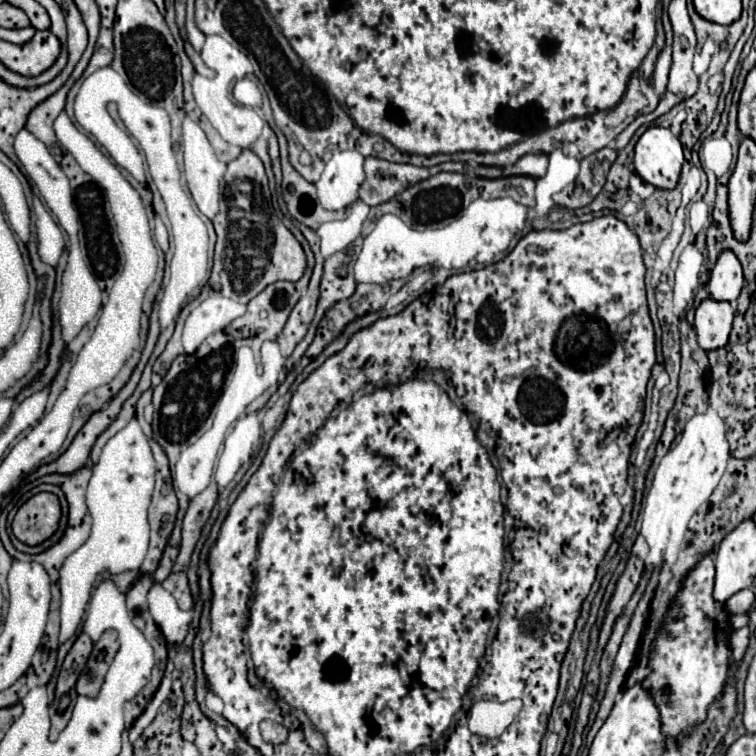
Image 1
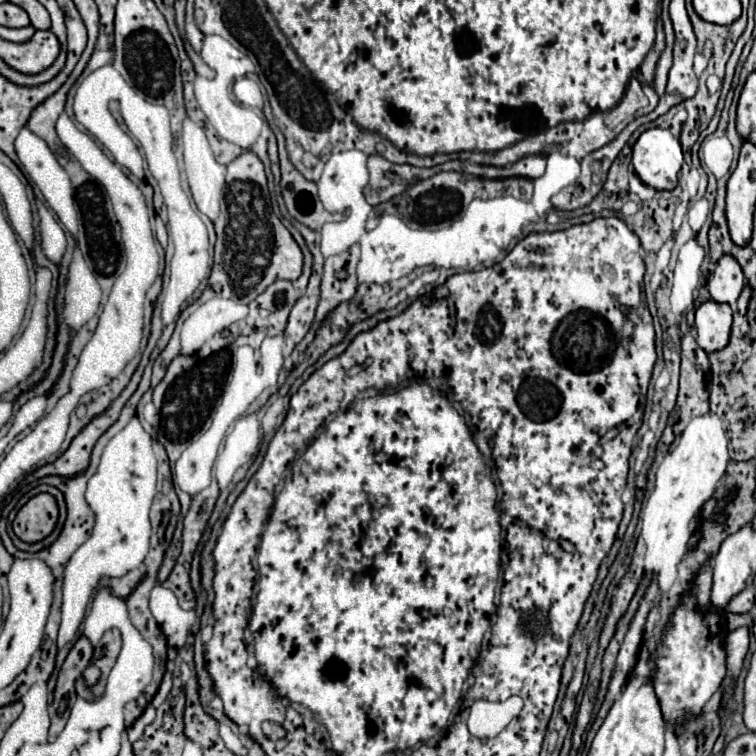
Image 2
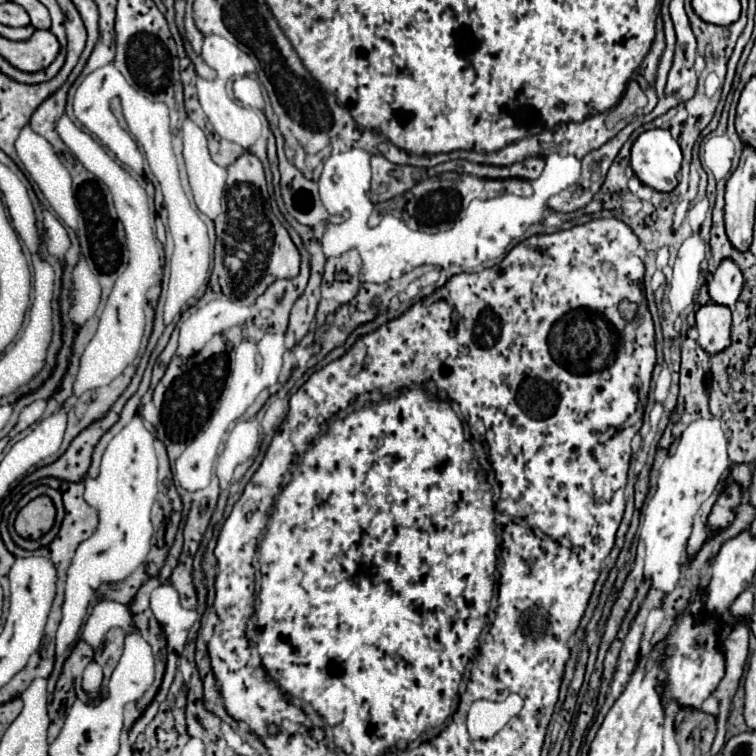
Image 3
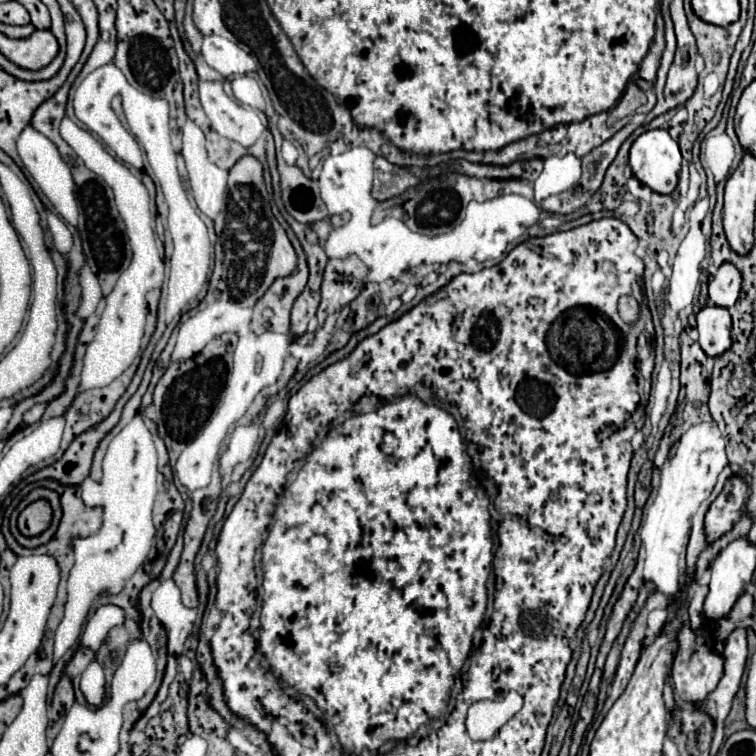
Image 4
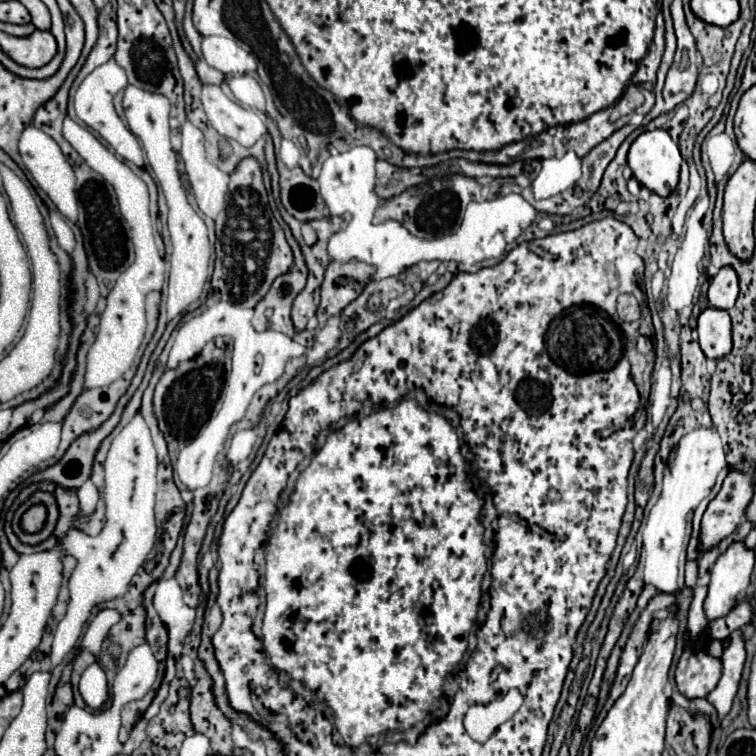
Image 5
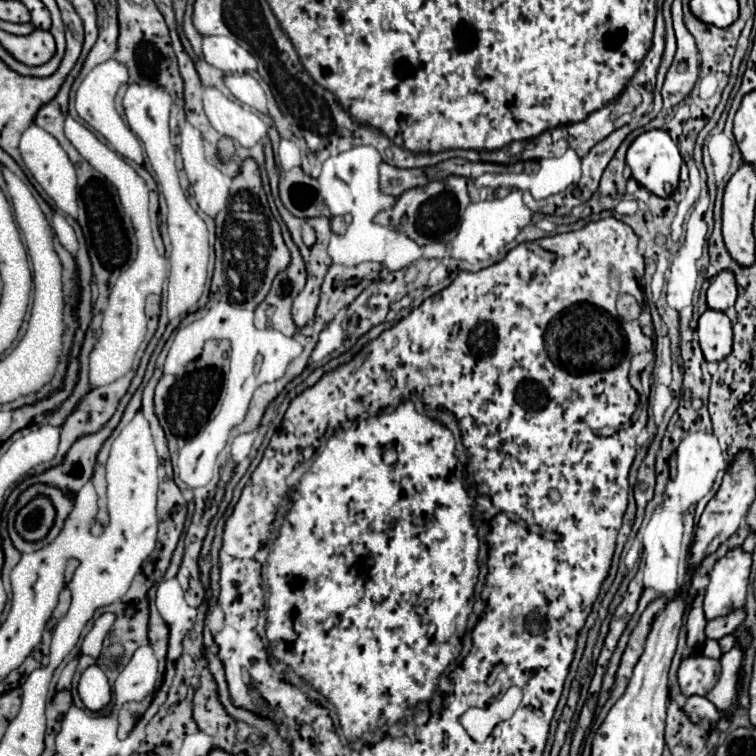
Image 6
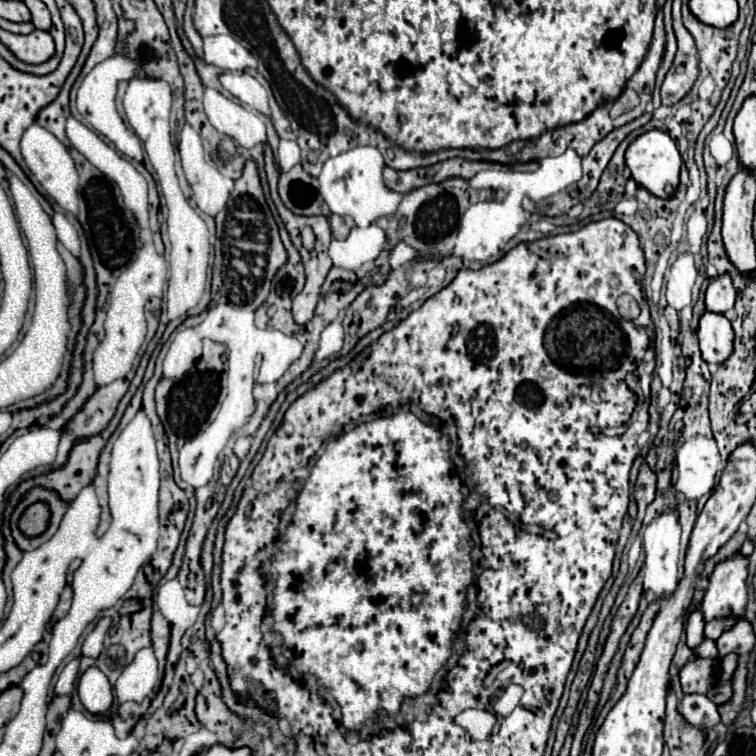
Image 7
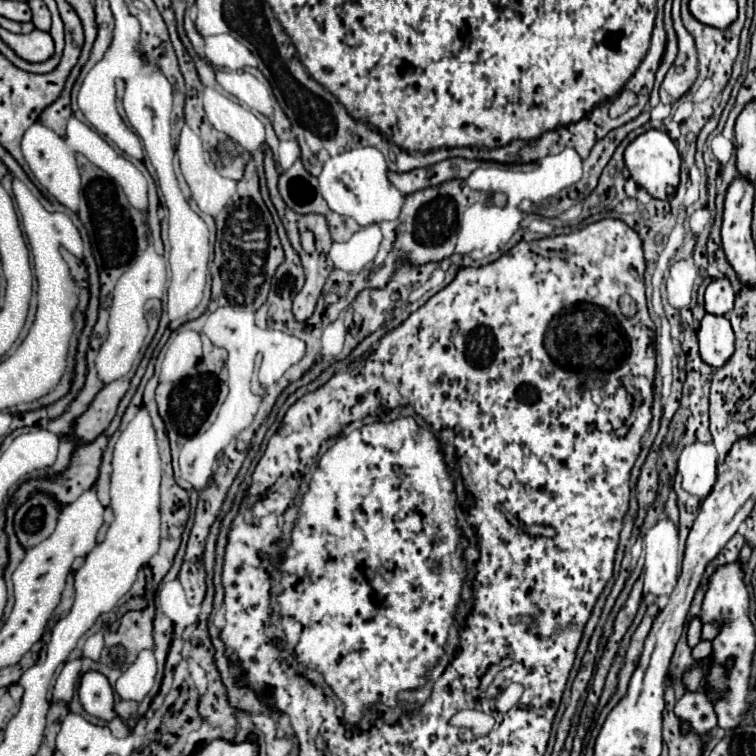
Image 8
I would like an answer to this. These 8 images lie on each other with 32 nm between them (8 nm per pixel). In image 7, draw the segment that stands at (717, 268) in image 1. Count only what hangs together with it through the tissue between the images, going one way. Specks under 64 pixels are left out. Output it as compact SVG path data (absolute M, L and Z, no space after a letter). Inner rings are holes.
M720 274L710 280L710 286L706 290L706 310L724 314L734 306L734 300L736 300L736 290L730 274Z

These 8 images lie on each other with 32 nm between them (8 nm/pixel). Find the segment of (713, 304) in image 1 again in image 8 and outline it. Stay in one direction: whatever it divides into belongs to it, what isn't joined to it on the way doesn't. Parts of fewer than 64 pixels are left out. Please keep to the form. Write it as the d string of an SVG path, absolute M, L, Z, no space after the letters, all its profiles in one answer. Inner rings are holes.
M706 314L698 328L700 356L710 366L724 366L734 352L734 332L724 316Z

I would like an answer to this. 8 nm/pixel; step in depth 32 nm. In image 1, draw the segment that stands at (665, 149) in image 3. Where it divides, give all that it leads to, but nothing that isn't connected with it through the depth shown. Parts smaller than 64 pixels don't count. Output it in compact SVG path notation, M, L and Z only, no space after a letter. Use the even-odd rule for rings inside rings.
M648 128L636 142L634 152L636 174L644 182L656 188L674 188L678 184L684 154L680 140L668 128Z

